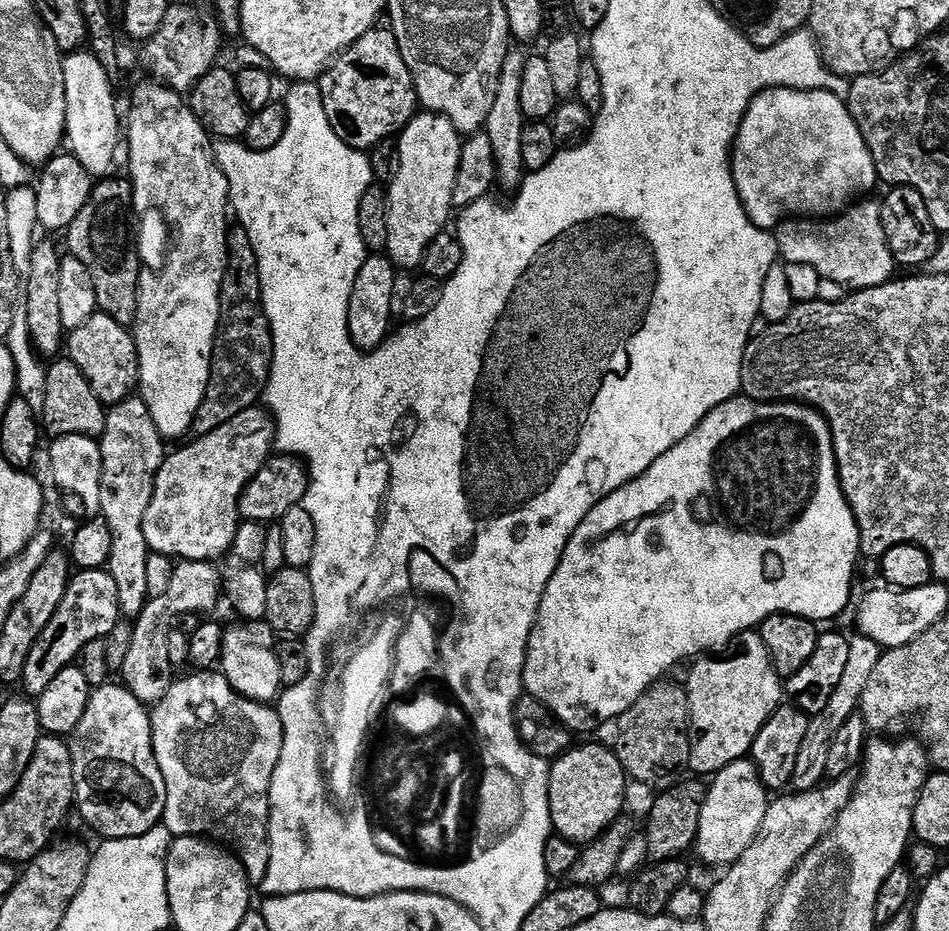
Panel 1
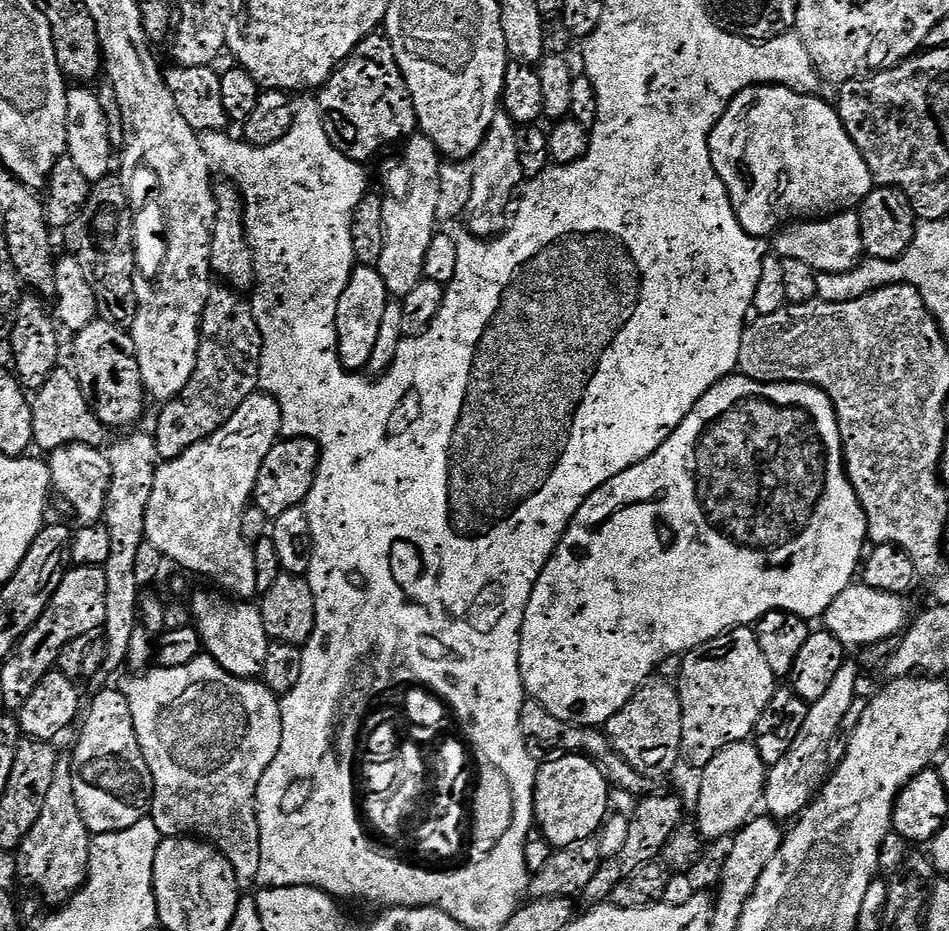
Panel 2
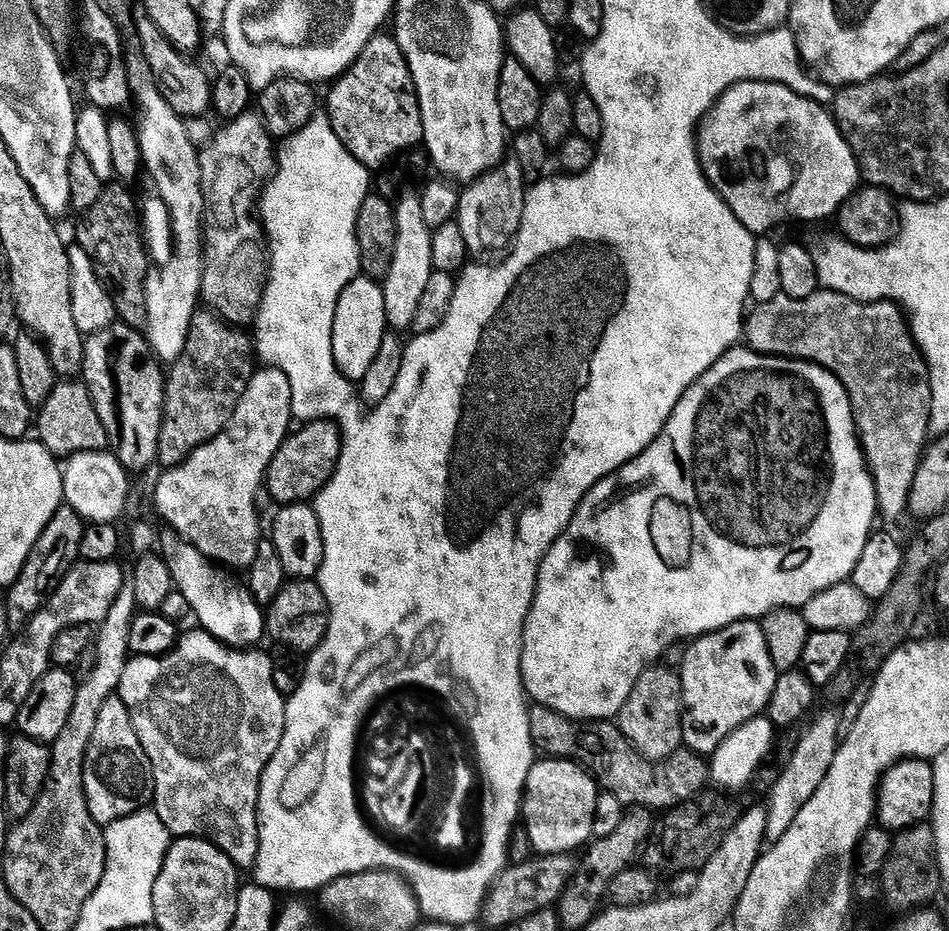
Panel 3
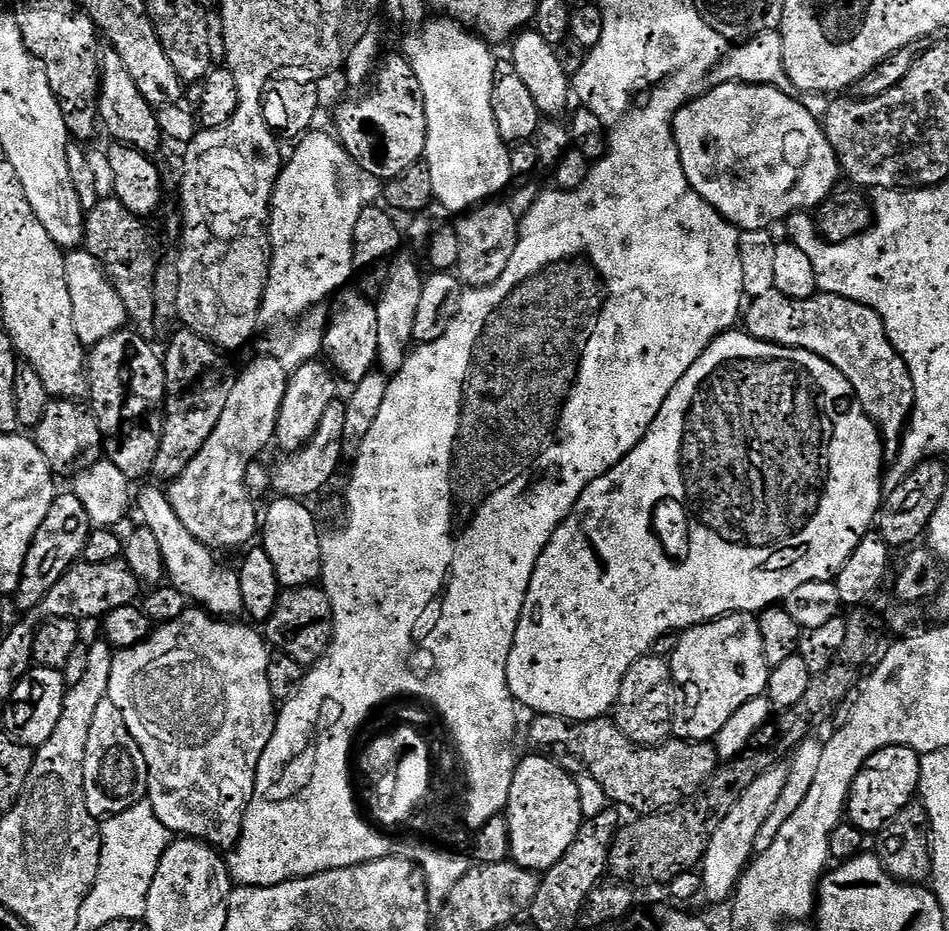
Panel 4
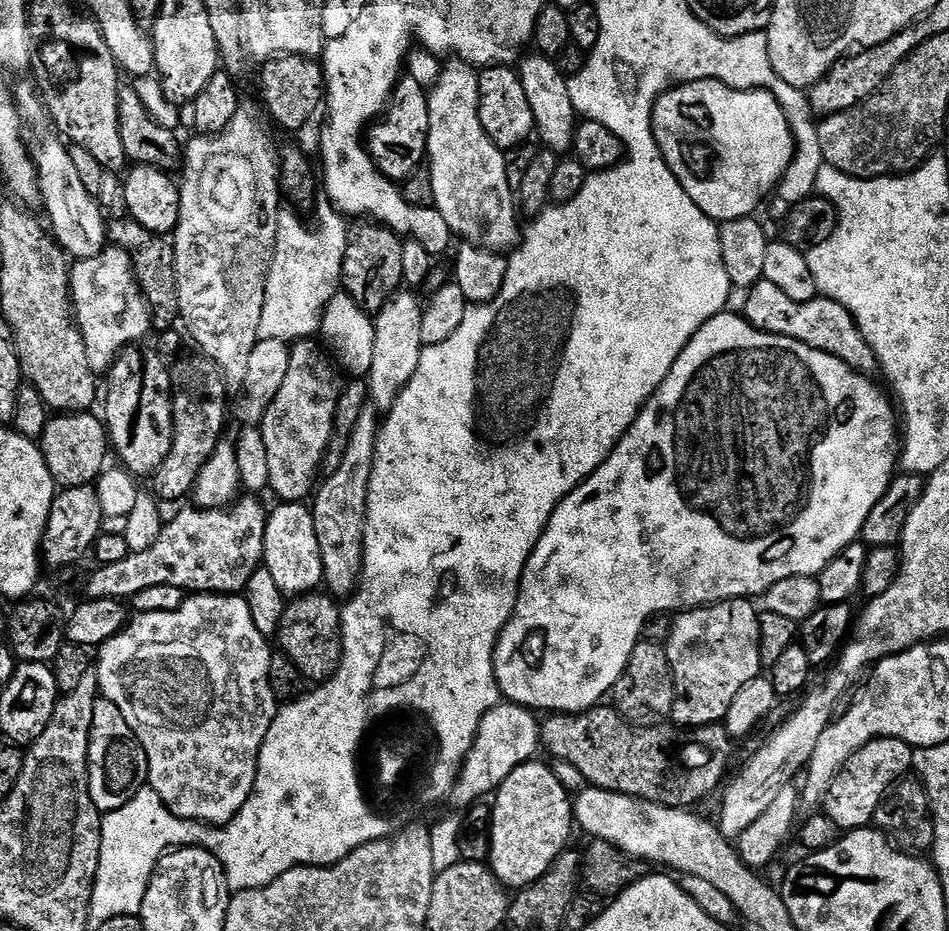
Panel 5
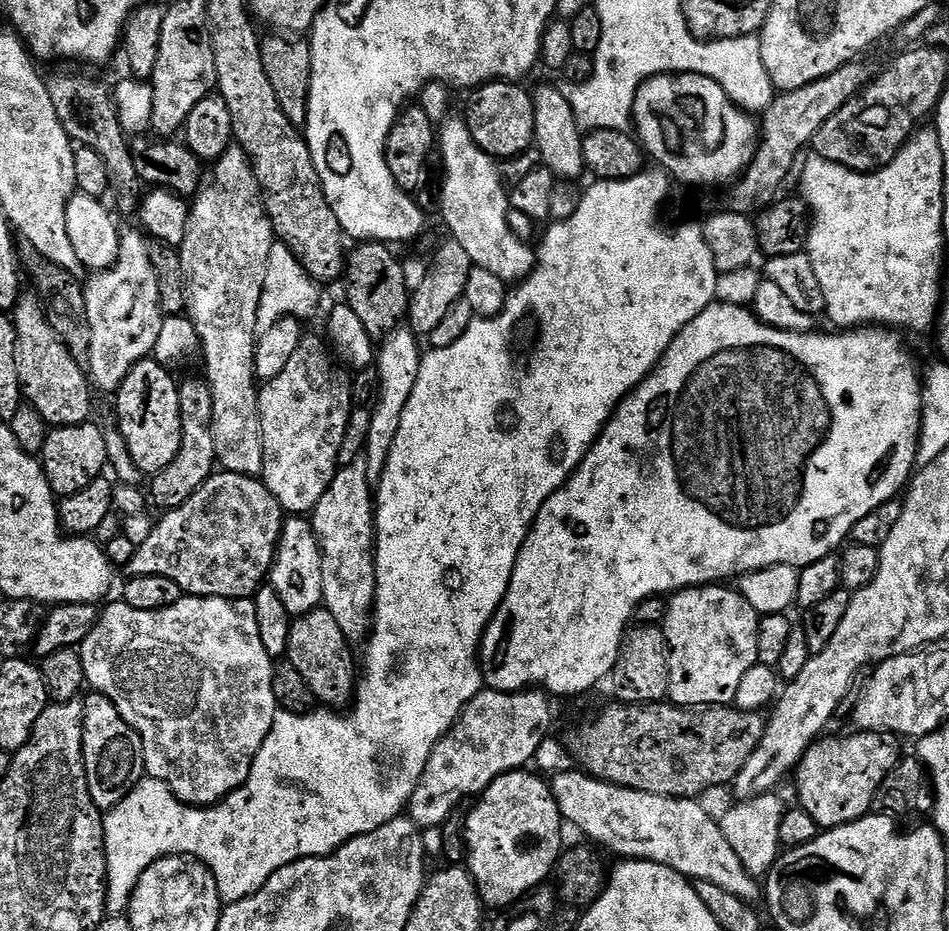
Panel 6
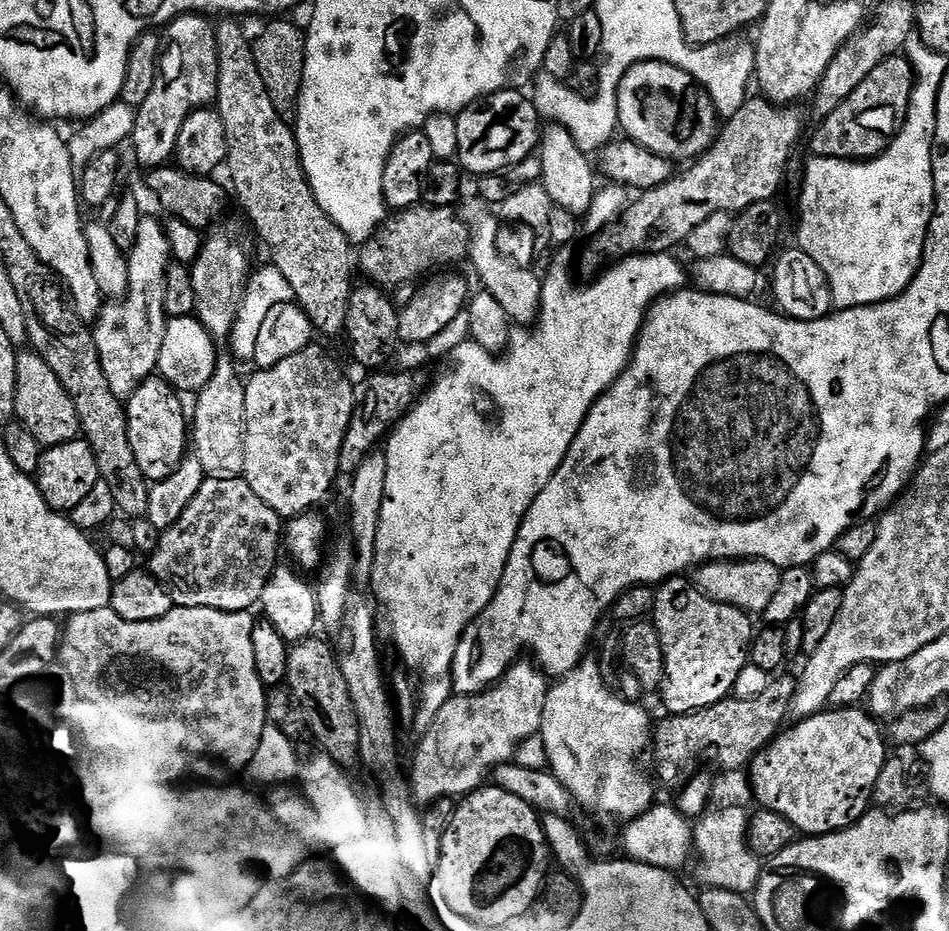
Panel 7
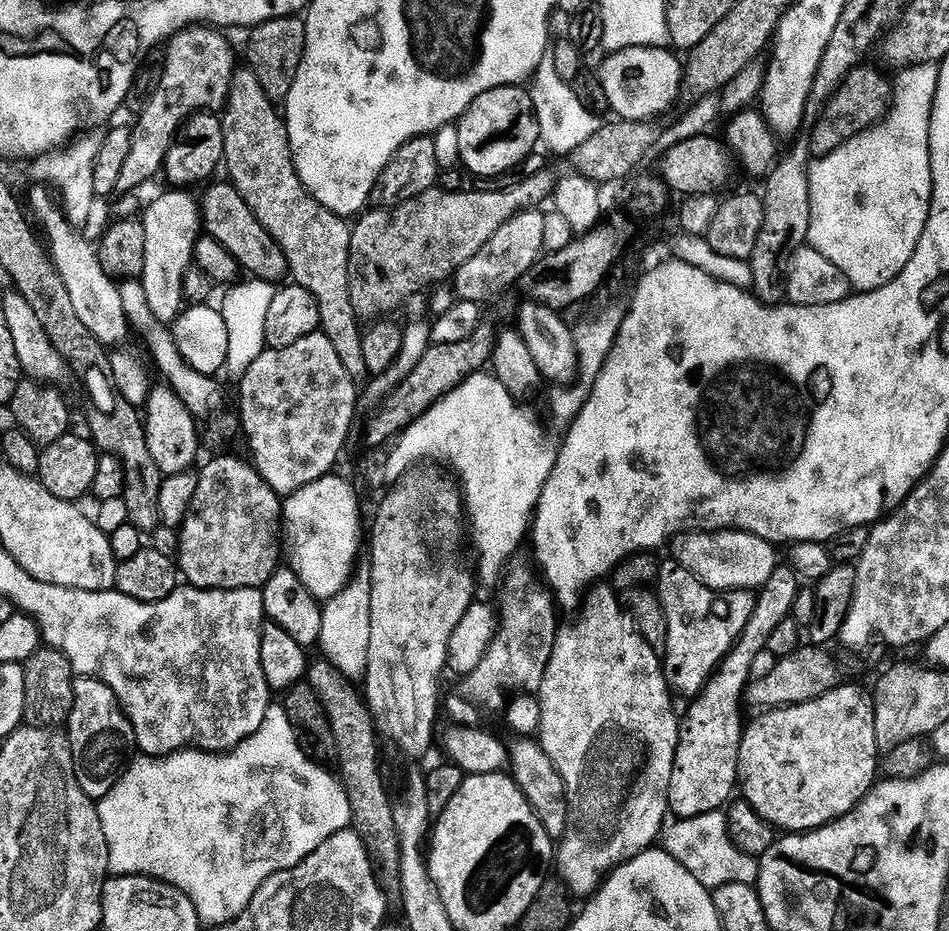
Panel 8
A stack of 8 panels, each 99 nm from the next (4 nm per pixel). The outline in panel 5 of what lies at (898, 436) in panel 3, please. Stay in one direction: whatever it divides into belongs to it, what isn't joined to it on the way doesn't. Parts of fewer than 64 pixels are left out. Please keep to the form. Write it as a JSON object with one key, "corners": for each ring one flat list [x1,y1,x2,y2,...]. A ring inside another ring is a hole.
{"corners":[[763,279,749,291,742,315,759,332,768,332,771,336,785,336,811,348,822,350,846,362,858,372,872,374,872,371,877,371,874,350,870,350,866,338,862,338,856,319,838,302,827,298,817,298,805,304,799,304,791,301,778,286]]}

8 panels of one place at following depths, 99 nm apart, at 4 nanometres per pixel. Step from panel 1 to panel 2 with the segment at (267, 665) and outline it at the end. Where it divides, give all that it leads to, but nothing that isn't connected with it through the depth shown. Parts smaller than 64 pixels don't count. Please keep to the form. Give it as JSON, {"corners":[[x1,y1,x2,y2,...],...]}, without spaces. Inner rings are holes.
{"corners":[[196,592,192,596,192,616,196,619,194,627,200,634,207,655,213,656,230,674,245,678,259,677,264,670,270,643,259,607,252,602,233,602,212,592]]}

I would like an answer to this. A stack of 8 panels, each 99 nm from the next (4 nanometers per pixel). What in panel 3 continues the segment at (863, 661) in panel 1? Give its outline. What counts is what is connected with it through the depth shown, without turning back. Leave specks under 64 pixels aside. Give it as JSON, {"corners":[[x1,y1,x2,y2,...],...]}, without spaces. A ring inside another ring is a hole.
{"corners":[[824,712,815,718,801,736,770,794,771,807,769,806,769,820,765,836,769,843,773,844,780,840,782,834,793,824,802,806,813,797,814,791,818,790,839,747,841,732,842,727,840,728,837,718,830,712]]}

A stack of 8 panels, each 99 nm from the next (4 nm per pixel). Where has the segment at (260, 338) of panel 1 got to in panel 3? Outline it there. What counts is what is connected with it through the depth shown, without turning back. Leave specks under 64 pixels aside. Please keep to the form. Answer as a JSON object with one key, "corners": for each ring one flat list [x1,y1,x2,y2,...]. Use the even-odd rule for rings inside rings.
{"corners":[[211,311,194,312,184,348,171,365,172,373,166,376,164,417,160,419,156,450,156,464,161,469,177,468,191,452,209,444,228,425,252,378,254,368,248,365,251,360,253,337,247,331,229,326]]}

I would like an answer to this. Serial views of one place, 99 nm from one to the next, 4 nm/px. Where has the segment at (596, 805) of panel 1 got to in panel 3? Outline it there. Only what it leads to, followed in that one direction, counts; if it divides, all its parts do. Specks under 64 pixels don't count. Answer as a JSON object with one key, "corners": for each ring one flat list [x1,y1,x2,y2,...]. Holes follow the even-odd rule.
{"corners":[[540,758,535,761,526,778,523,797,522,824,528,827,528,840,533,853,542,856,563,856,575,853,575,848,583,849,593,839,592,823,596,820,596,779,575,760,553,760]]}

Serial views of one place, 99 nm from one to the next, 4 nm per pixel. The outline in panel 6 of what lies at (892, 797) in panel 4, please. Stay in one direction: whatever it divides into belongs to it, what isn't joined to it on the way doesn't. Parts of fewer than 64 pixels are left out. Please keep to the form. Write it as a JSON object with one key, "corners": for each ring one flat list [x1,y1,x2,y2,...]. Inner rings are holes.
{"corners":[[859,730,853,731,853,736,844,736,841,740,827,740,827,738,821,738,816,741,815,744,809,746,806,750,806,754,801,758,800,763,796,765,794,769,794,777,796,776,796,796,798,799,799,807,806,810,806,814,810,814,810,818,814,818,814,822,820,824,821,829,827,830,830,828,837,828,843,824,849,824,855,820,860,820,863,816,869,815,873,811,876,802,876,793,880,791,882,782,889,776,890,773,896,769,896,765,900,763,902,759,902,753,900,753,901,741,897,739,893,733,890,732,862,732]]}

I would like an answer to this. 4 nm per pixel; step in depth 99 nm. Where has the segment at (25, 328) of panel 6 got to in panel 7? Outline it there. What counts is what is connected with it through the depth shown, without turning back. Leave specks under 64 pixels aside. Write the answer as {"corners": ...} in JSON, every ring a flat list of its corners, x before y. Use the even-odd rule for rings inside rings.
{"corners":[[36,350,21,351,16,357,16,414,15,419,30,431,42,446,61,444,81,435,80,411,66,386,51,365]]}

